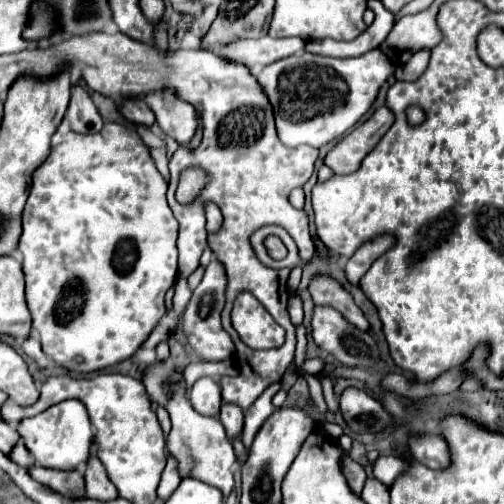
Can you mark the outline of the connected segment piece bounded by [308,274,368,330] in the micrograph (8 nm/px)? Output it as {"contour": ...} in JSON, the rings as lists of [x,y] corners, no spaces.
{"contour":[[[318,274],[310,280],[308,292],[310,292],[314,304],[334,306],[338,312],[342,312],[346,316],[348,322],[352,322],[354,326],[360,326],[360,330],[368,330],[368,320],[364,318],[362,310],[354,304],[352,294],[348,290],[344,290],[344,286],[336,278]]]}

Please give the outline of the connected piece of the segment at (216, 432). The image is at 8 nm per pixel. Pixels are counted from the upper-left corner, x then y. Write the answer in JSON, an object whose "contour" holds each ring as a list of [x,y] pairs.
{"contour":[[[166,360],[162,364],[152,364],[148,368],[144,374],[144,386],[150,394],[150,400],[158,402],[160,406],[164,406],[170,412],[172,430],[168,434],[168,454],[172,454],[178,460],[180,476],[198,478],[204,484],[218,488],[224,494],[224,498],[228,498],[234,488],[232,464],[236,462],[236,456],[232,450],[232,442],[228,440],[228,436],[224,432],[222,422],[218,418],[202,416],[190,406],[190,402],[186,398],[186,386],[184,386],[182,374],[178,374],[174,370],[170,360]]]}

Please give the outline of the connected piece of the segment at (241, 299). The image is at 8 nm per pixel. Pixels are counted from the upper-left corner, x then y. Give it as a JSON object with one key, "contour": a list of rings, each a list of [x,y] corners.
{"contour":[[[242,292],[236,296],[234,306],[232,306],[232,326],[240,334],[240,340],[246,346],[250,346],[252,350],[278,348],[285,342],[285,330],[274,322],[274,318],[270,314],[264,314],[264,308],[258,304],[254,294],[250,294],[250,292]]]}

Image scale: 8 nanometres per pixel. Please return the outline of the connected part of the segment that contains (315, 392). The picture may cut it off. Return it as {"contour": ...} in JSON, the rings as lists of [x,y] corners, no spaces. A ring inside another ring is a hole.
{"contour":[[[302,374],[302,376],[308,383],[310,397],[315,402],[318,411],[321,414],[324,414],[328,410],[328,407],[323,396],[320,381],[315,376],[310,374]]]}

